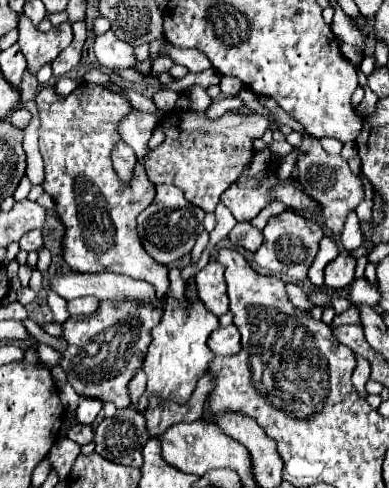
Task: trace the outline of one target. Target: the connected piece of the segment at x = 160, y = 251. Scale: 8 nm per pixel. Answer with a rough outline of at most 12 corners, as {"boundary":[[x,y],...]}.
{"boundary":[[157,185],[137,217],[145,251],[161,265],[191,253],[205,213],[181,189]]}

